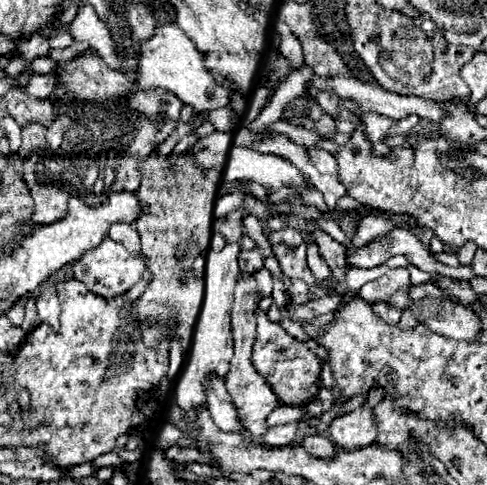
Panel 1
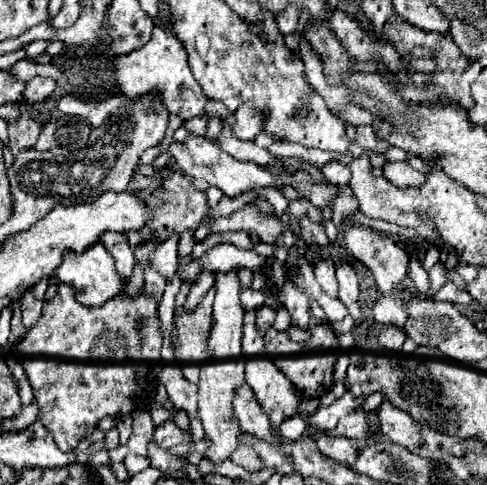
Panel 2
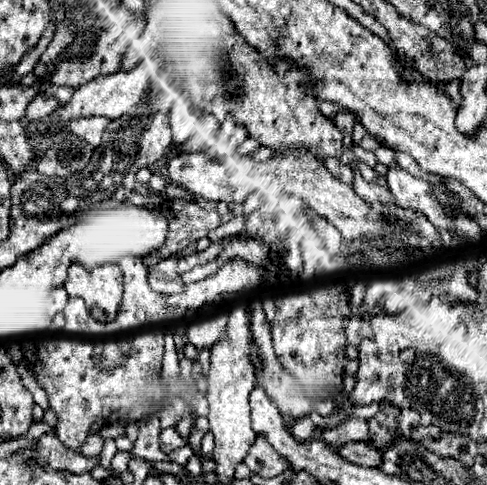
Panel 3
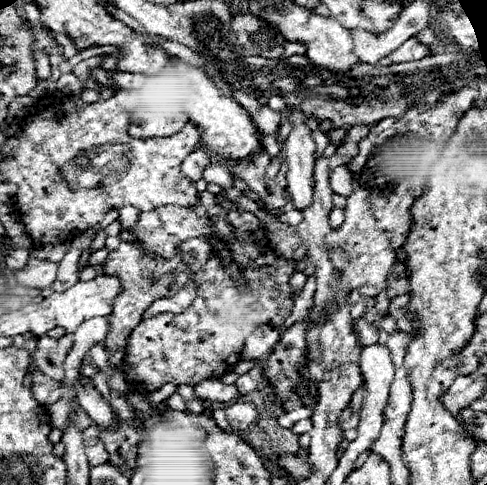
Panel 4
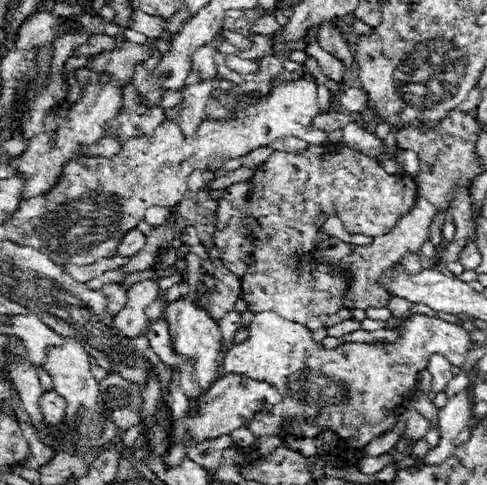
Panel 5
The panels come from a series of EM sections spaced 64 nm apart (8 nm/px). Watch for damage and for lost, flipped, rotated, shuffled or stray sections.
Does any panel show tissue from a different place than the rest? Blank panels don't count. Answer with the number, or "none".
none

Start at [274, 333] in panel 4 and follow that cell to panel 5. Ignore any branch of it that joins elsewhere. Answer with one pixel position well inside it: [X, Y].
[291, 143]

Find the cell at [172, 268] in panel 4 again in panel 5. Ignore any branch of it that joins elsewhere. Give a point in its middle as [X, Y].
[448, 152]

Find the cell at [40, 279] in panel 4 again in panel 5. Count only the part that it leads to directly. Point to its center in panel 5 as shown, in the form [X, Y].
[356, 390]

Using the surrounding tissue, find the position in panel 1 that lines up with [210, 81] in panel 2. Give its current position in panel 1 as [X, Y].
[225, 80]

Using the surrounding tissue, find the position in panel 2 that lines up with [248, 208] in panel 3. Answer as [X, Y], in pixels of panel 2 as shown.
[242, 196]

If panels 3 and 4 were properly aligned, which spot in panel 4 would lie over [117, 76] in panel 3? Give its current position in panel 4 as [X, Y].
[354, 46]

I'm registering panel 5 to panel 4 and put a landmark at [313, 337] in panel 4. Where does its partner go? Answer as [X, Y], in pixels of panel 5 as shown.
[239, 125]

